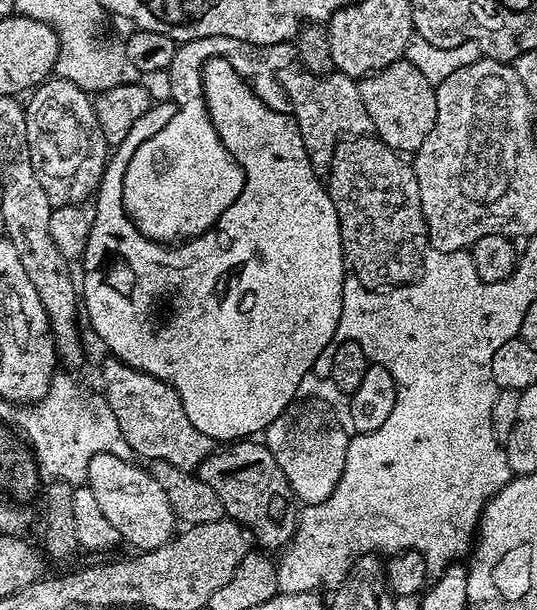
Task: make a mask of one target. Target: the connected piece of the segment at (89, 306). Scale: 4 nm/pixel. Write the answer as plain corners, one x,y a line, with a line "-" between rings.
229,63
225,68
225,96
205,96
207,120
211,128
217,131
214,132
216,139
223,142
223,146
237,159
237,164
245,174
245,185
239,198
235,198
235,202
227,206
227,210
208,232
174,244
151,242
148,236
143,236
141,231
134,227
122,205
109,204
106,207
107,216
97,215
95,226
91,226
91,238
87,238
83,257
85,273
79,276
79,300
83,305
84,319
85,316
89,319
94,334
105,343
108,355
171,385
183,402
183,410
187,410
187,418
191,418
191,426
195,426
195,430
203,430
203,434
210,436
214,442
236,442
256,437
264,433
268,425
294,403
293,395
300,390
305,375
312,370
313,363
321,355
324,357
327,349
334,343
341,313
343,282
347,275
335,206
322,177
321,180
317,177
320,176
318,169
314,168
309,160
307,150
303,146
303,138
293,122
292,115
285,113
284,116
283,113
268,108
253,93
252,86
241,81
240,75
242,76
242,73

